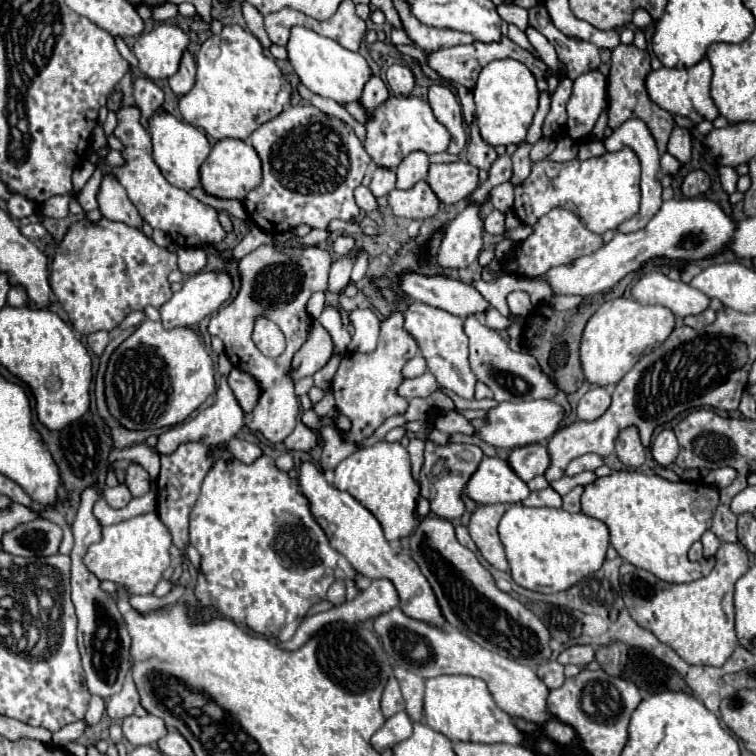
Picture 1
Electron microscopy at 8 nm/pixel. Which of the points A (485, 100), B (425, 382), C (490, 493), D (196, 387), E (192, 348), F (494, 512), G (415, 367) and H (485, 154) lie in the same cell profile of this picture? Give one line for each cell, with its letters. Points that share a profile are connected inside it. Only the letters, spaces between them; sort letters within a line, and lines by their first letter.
A
B
C
D E
F
G
H

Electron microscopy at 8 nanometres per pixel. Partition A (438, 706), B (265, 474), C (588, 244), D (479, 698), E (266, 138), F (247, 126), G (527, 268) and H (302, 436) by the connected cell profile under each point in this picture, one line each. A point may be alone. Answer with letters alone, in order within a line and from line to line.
A D
B
C G
E
F
H

